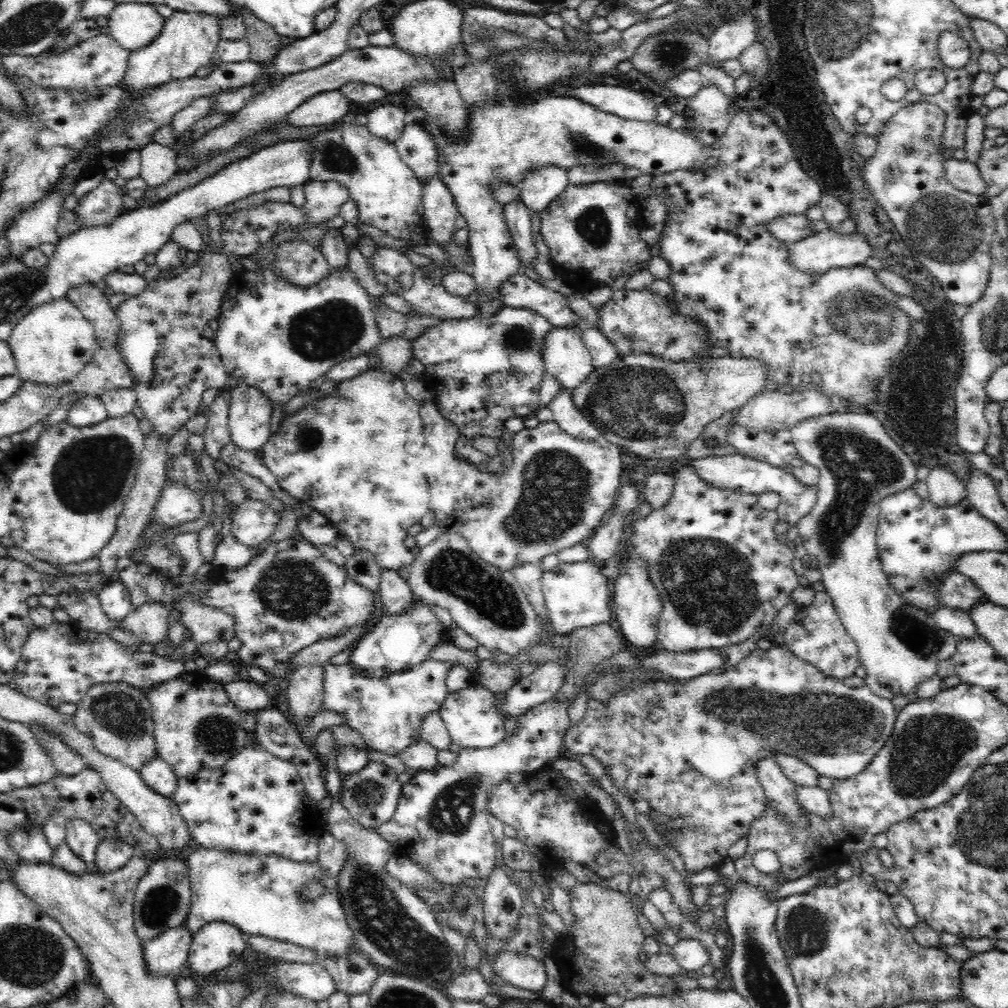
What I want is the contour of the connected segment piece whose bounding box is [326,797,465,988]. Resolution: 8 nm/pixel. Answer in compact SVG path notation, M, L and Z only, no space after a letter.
M334 798L329 812L330 820L326 822L327 833L345 848L345 861L337 875L336 889L340 906L356 946L364 952L378 968L391 968L389 972L407 976L432 987L444 987L465 969L463 956L460 956L442 938L435 914L424 897L416 895L414 888L395 878L388 872L388 860L394 850L375 830L364 828L350 816L350 813Z

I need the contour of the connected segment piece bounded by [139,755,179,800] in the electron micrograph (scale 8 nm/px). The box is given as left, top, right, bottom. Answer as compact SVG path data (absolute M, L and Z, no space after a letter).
M158 755L140 770L139 775L150 790L168 800L172 800L179 778Z

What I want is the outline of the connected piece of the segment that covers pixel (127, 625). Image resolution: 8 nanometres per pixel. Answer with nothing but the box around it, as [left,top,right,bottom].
[121,600,171,645]

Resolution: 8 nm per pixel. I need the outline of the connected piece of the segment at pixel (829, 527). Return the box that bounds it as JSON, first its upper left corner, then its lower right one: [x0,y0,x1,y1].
[790,412,958,700]

